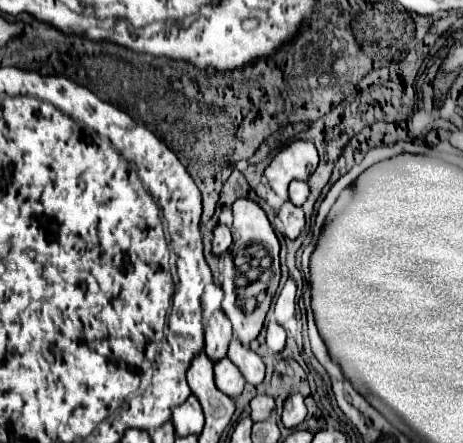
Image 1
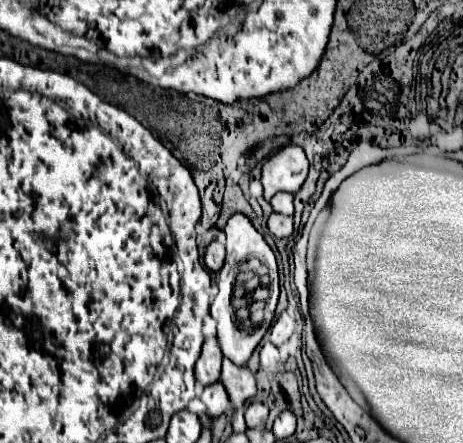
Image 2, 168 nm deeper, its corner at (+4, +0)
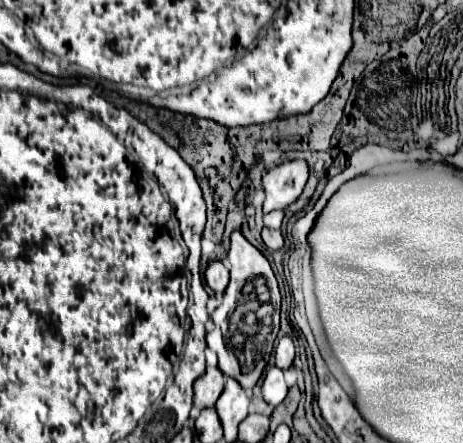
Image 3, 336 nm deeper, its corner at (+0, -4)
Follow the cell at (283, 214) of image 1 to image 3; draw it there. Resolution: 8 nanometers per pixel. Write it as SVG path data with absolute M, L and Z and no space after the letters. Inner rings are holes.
M264 228L262 230L262 240L264 240L266 248L270 248L270 250L280 250L284 246L284 238L282 238L280 230L272 232L270 228Z

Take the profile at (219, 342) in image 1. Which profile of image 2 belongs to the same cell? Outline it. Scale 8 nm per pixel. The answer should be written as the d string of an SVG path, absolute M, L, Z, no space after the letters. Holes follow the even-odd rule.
M210 336L204 340L200 358L196 362L196 382L200 386L208 386L220 378L220 362L222 362L222 350L216 336Z

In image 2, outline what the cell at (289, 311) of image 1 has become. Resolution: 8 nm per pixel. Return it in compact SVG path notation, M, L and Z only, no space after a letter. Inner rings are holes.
M284 310L284 312L274 320L274 324L272 324L272 328L270 328L270 340L272 340L276 346L280 346L282 342L286 342L286 340L290 338L294 326L296 326L294 316L292 316L288 310Z

